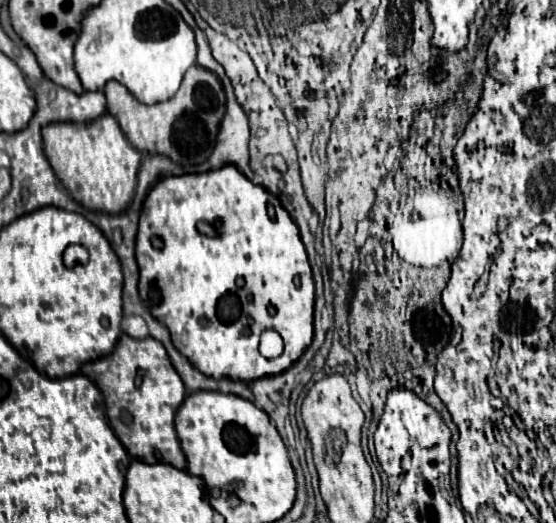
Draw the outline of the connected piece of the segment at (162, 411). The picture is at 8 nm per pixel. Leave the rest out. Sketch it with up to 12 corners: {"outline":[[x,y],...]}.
{"outline":[[123,333],[81,373],[131,457],[185,469],[185,387],[157,339]]}

